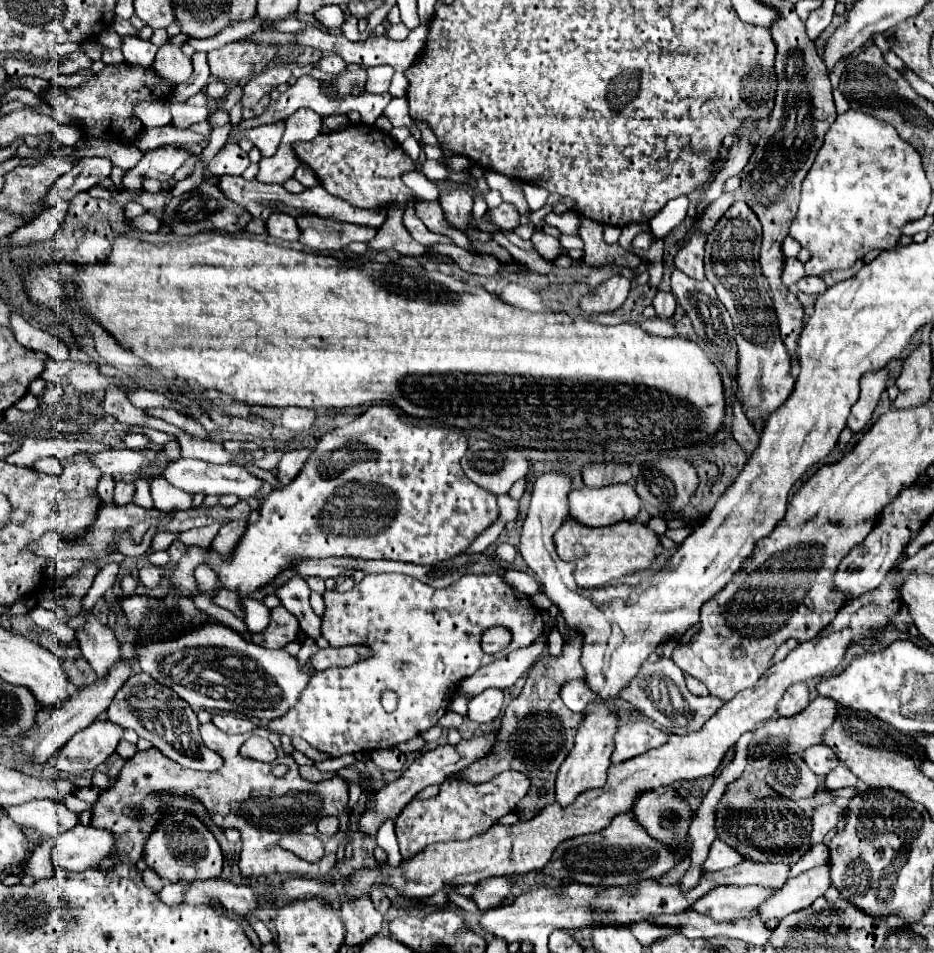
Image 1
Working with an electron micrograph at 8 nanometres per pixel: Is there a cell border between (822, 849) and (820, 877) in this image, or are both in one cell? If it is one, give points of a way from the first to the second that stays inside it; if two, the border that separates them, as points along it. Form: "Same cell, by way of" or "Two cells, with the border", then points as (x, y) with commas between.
Two cells, with the border (792, 877), (796, 878), (802, 872), (812, 870), (812, 868), (830, 861)

